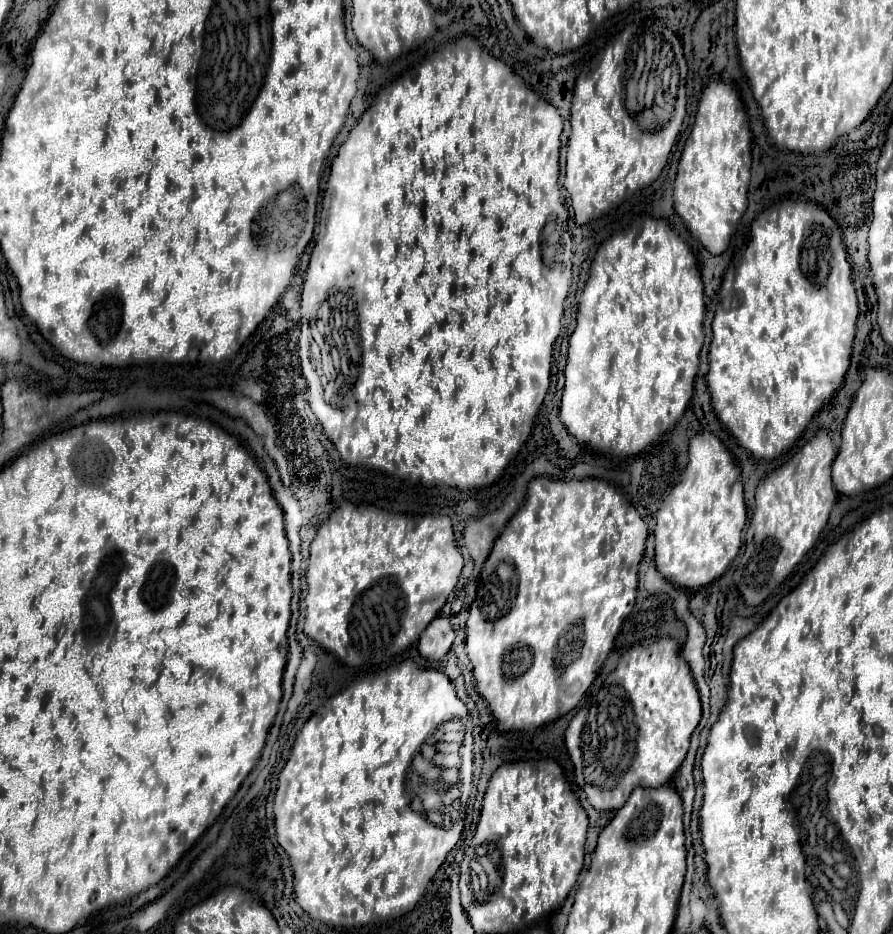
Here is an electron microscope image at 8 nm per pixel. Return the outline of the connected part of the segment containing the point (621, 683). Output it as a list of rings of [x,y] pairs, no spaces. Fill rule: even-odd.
[[[660,637],[660,639],[656,639],[656,641],[650,643],[650,645],[640,645],[640,643],[632,645],[632,647],[620,657],[616,669],[606,675],[604,691],[598,691],[596,701],[586,701],[586,703],[578,709],[578,713],[572,717],[572,721],[570,721],[568,729],[566,729],[566,747],[568,747],[568,755],[570,755],[572,763],[574,763],[576,783],[578,783],[578,787],[586,793],[590,805],[596,807],[596,809],[600,809],[600,811],[616,811],[616,809],[620,809],[620,807],[626,803],[626,799],[630,797],[630,793],[632,793],[634,787],[638,787],[638,785],[640,785],[640,787],[660,787],[660,785],[668,783],[668,781],[672,779],[672,775],[680,769],[680,765],[682,765],[682,761],[684,761],[684,757],[686,757],[686,751],[688,751],[688,745],[690,745],[690,737],[692,737],[692,733],[694,733],[694,729],[696,729],[700,717],[702,717],[700,693],[698,693],[698,689],[696,689],[696,683],[692,681],[692,673],[690,673],[690,669],[688,669],[688,663],[682,659],[678,641],[676,641],[674,637]]]

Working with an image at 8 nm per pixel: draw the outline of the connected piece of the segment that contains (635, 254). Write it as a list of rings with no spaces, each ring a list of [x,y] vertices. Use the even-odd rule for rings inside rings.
[[[639,216],[638,219],[632,221],[632,225],[628,229],[606,239],[594,257],[588,283],[580,297],[576,329],[568,341],[568,361],[564,367],[566,385],[564,385],[562,405],[560,405],[560,419],[564,421],[568,433],[574,435],[580,441],[580,445],[588,447],[593,452],[618,455],[618,457],[632,457],[632,455],[638,455],[642,449],[646,449],[652,441],[656,441],[664,431],[668,431],[682,417],[682,413],[694,393],[694,377],[698,373],[698,357],[700,357],[700,349],[704,343],[704,333],[702,333],[704,309],[706,309],[704,285],[702,285],[696,257],[694,257],[692,249],[684,243],[684,239],[670,227],[668,221],[656,219],[656,217]]]

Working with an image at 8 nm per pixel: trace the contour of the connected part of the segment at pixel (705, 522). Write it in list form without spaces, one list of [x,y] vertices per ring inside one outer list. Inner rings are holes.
[[[708,431],[692,437],[688,465],[680,483],[662,501],[656,513],[656,567],[674,585],[698,589],[718,579],[742,545],[746,505],[742,495],[740,467],[732,461],[722,441]]]

